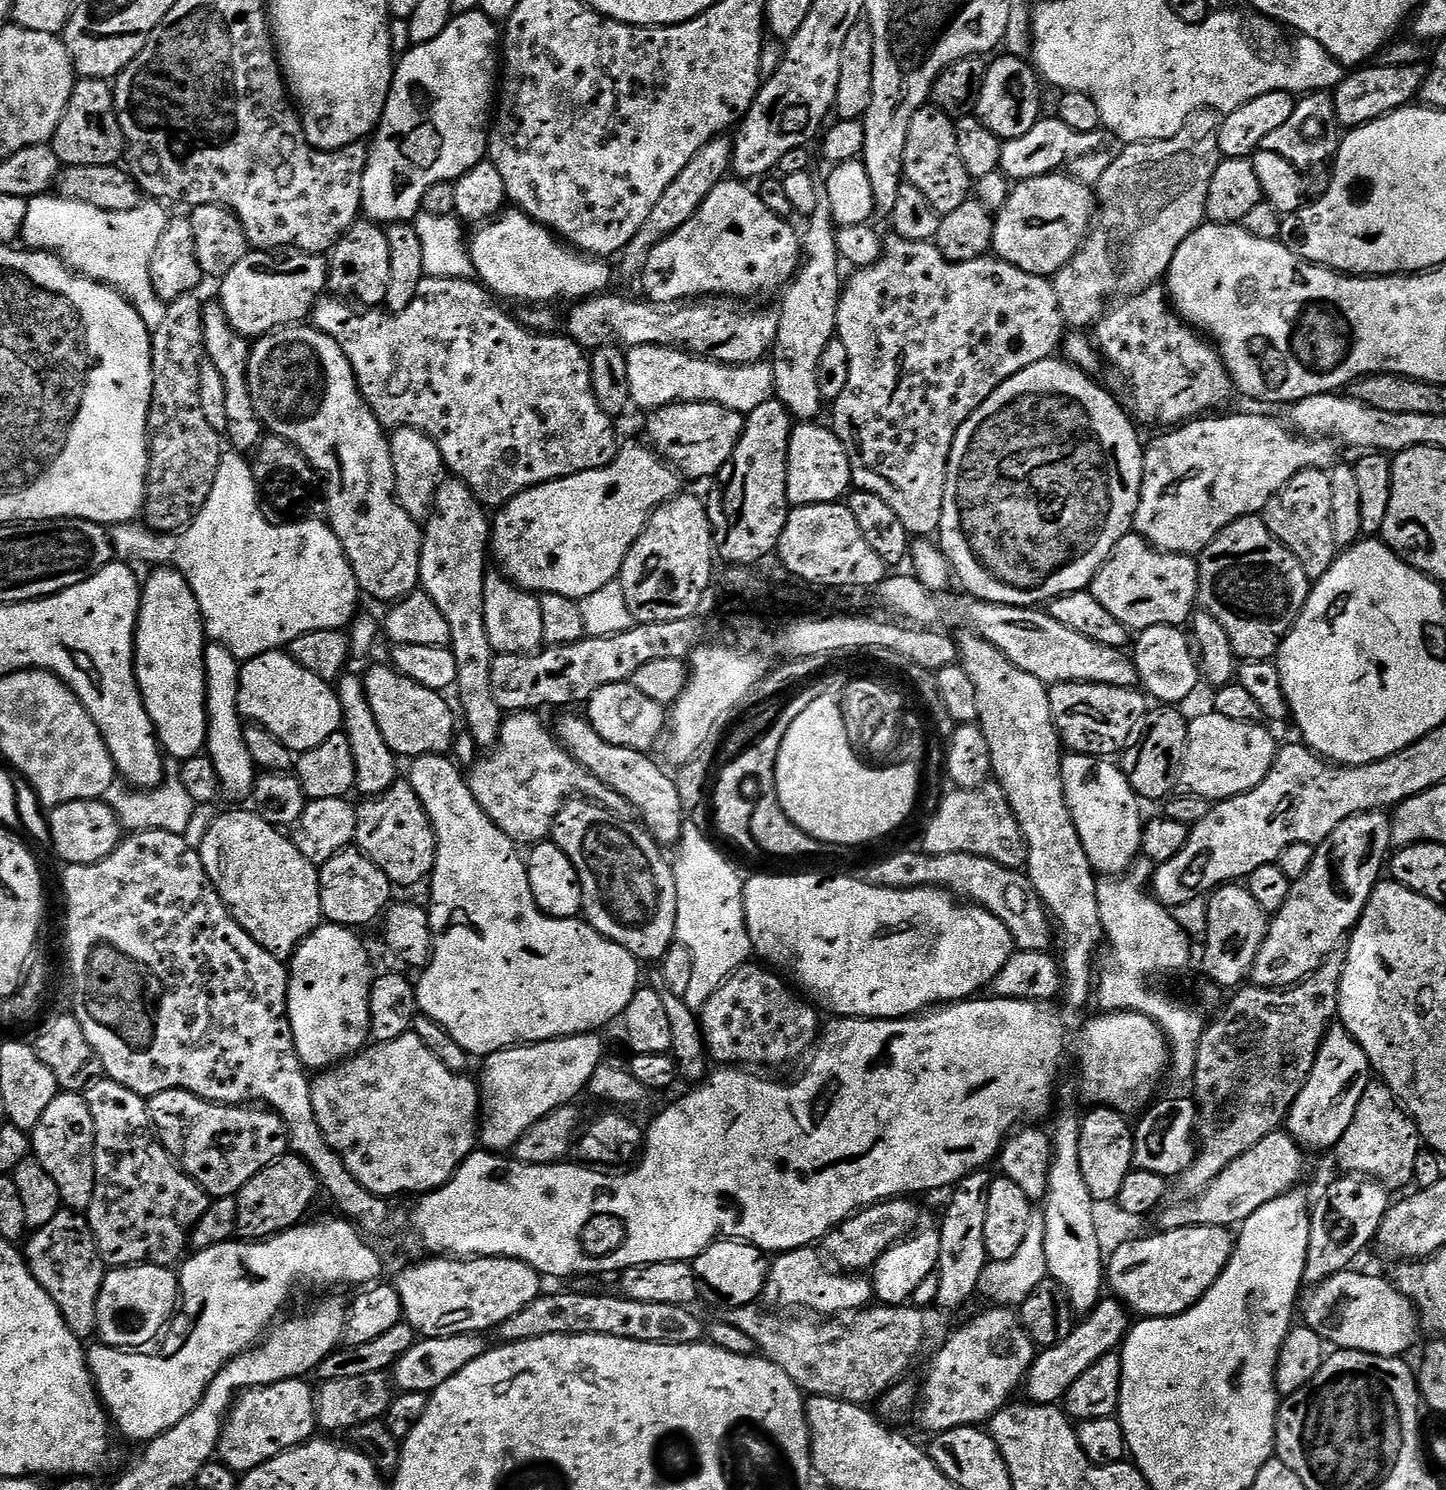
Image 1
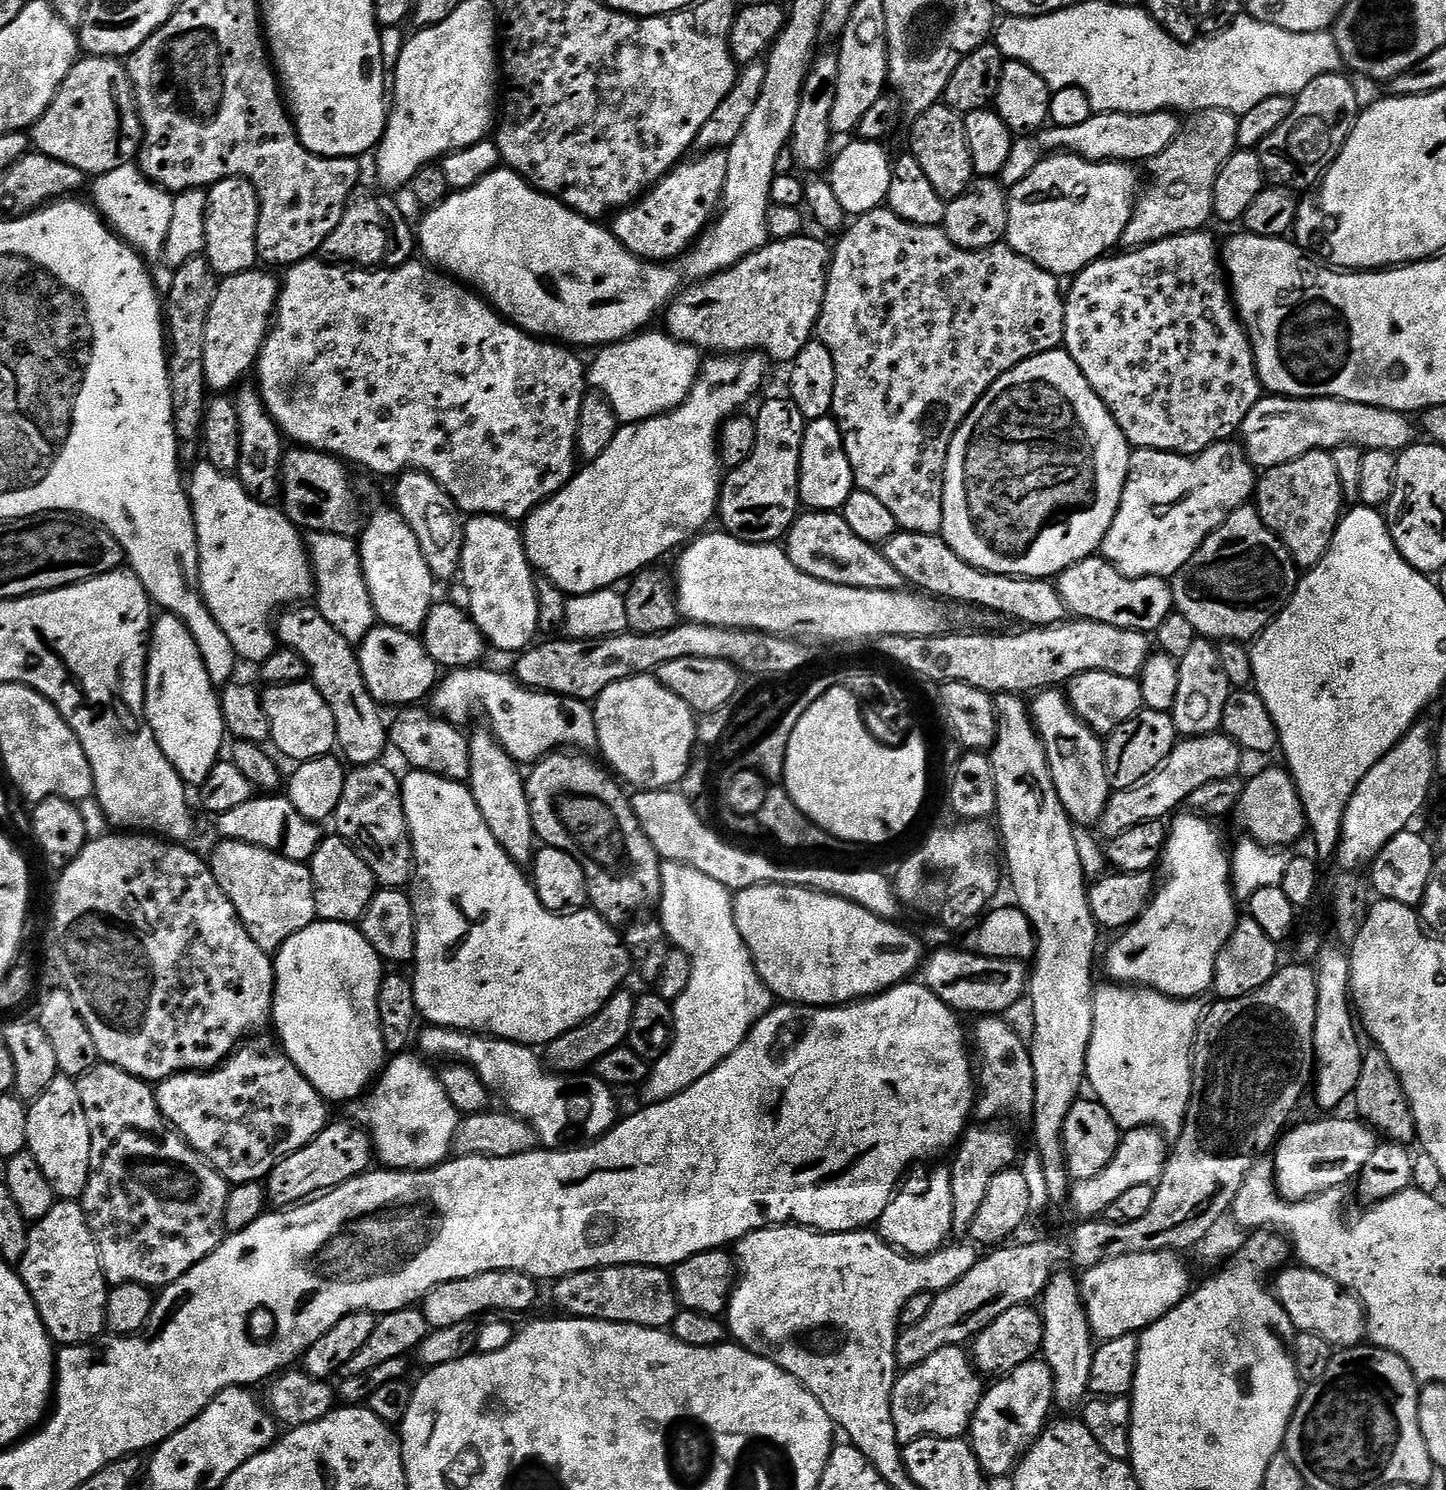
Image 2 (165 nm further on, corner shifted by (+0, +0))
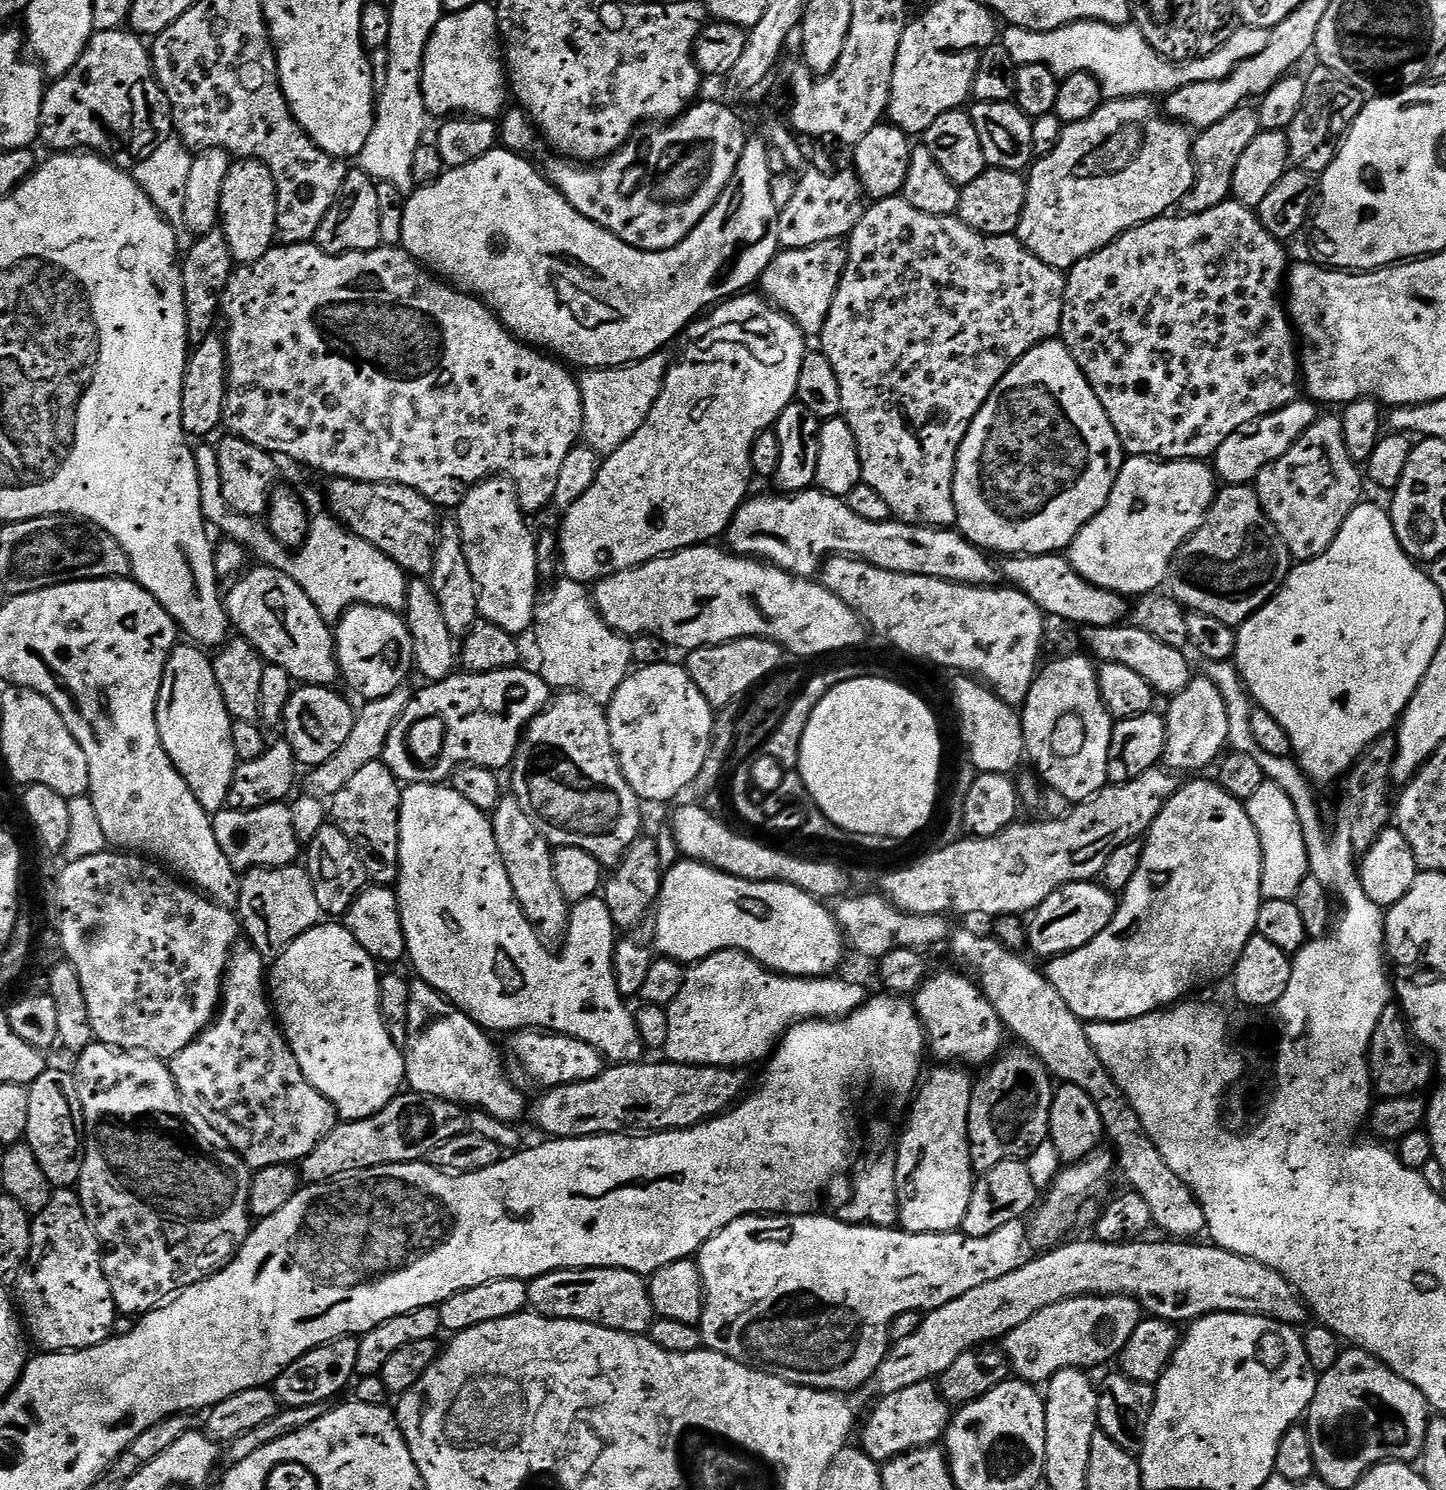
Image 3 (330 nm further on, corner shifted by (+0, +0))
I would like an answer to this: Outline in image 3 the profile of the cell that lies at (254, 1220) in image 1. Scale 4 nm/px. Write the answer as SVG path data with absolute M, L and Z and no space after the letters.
M408 1090L396 1096L381 1112L370 1118L337 1123L336 1127L330 1130L330 1134L326 1134L326 1138L318 1142L318 1146L314 1146L314 1150L310 1150L310 1154L306 1154L306 1158L299 1161L298 1171L308 1184L324 1184L327 1180L339 1180L341 1176L346 1176L350 1172L374 1166L420 1162L435 1152L436 1147L442 1142L467 1131L468 1112L461 1105Z

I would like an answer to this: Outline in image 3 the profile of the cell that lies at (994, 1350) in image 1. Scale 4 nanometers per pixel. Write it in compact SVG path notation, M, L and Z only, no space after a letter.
M935 1383L906 1386L906 1390L898 1390L879 1402L881 1404L869 1414L868 1421L864 1424L864 1433L858 1441L859 1447L871 1460L893 1460L901 1452L935 1445L945 1435L950 1419L950 1405L945 1402Z

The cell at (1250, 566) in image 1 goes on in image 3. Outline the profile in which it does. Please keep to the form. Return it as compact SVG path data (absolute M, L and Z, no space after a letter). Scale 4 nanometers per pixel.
M1230 484L1221 487L1216 493L1216 500L1210 506L1202 526L1184 545L1176 551L1172 565L1168 567L1167 587L1170 594L1185 609L1202 614L1211 614L1233 626L1244 624L1259 608L1272 599L1272 595L1286 582L1294 561L1286 542L1274 530L1270 518L1262 510L1255 487L1247 484Z

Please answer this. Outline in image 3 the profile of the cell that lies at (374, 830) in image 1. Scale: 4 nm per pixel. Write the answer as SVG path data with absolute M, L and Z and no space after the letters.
M383 759L370 762L370 766L362 766L338 794L330 797L330 820L336 825L346 838L356 848L358 858L362 858L362 866L366 866L366 874L372 884L383 884L392 886L397 883L400 874L400 794L402 785L399 780L390 774L390 770L385 766Z

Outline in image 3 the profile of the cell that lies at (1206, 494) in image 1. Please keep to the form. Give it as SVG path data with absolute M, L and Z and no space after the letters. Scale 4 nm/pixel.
M1128 456L1124 461L1122 470L1114 482L1114 490L1110 490L1110 498L1106 506L1082 530L1072 539L1072 543L1066 549L1068 561L1074 566L1074 570L1082 578L1086 578L1094 586L1105 588L1111 592L1118 592L1125 598L1139 598L1148 592L1157 591L1167 581L1168 567L1172 565L1172 559L1176 556L1176 551L1184 545L1184 541L1190 539L1194 533L1200 529L1210 506L1216 500L1218 491L1218 477L1211 467L1203 460L1157 460L1150 456Z

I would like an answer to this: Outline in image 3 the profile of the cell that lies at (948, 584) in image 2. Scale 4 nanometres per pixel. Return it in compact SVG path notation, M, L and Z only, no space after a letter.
M815 486L804 492L775 495L753 495L736 511L734 518L728 523L726 533L726 541L728 540L729 544L727 547L735 555L755 558L772 565L773 568L789 572L791 576L801 578L815 577L829 556L855 556L858 560L865 560L882 570L894 570L898 574L918 574L926 578L949 580L955 584L996 586L1001 583L1002 577L997 565L988 561L991 559L984 549L971 544L959 531L952 528L923 528L920 524L906 524L895 518L886 522L866 522L866 518L858 518L858 514L850 510L847 499L821 492Z

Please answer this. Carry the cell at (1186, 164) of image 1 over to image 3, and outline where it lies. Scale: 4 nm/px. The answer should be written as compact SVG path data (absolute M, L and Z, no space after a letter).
M1241 106L1226 114L1222 122L1214 122L1214 126L1203 129L1195 137L1192 158L1196 161L1196 181L1190 191L1184 195L1182 208L1185 213L1205 212L1225 203L1231 197L1234 166L1238 166L1238 158L1242 158L1246 146L1254 142L1254 138L1261 130L1259 111L1252 106Z

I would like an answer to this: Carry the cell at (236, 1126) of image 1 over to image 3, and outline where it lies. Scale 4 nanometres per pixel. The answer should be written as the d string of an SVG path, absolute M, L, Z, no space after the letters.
M251 946L237 947L228 957L222 981L222 999L212 1021L190 1046L183 1048L170 1061L172 1076L184 1099L184 1107L197 1121L209 1124L221 1141L232 1147L248 1167L259 1170L279 1164L295 1165L304 1160L326 1134L338 1123L336 1109L302 1074L298 1058L288 1044L274 1015L270 992L266 987L266 961Z

